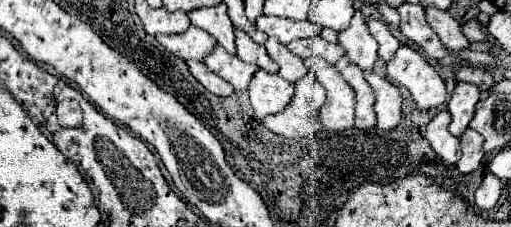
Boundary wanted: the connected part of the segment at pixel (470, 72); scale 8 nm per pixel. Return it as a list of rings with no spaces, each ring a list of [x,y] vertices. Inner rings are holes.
[[[463,65],[457,73],[457,81],[467,81],[467,83],[473,83],[477,85],[483,93],[487,93],[491,87],[493,87],[493,75],[487,71],[487,69],[481,69],[481,67],[471,67],[471,65]]]

